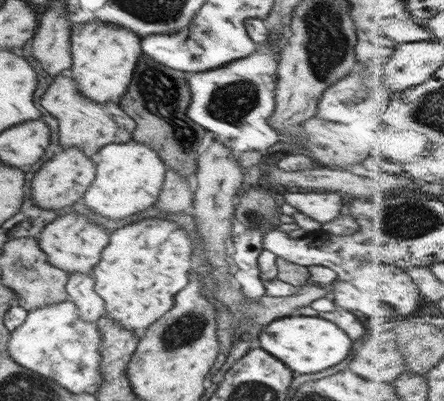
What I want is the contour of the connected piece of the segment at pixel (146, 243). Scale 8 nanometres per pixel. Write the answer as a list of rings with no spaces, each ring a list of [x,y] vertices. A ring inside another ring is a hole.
[[[160,216],[143,218],[113,231],[110,234],[109,243],[103,248],[99,263],[91,273],[95,279],[94,289],[105,301],[104,314],[129,331],[142,333],[147,327],[153,325],[174,307],[175,295],[188,284],[194,247],[183,226]]]

